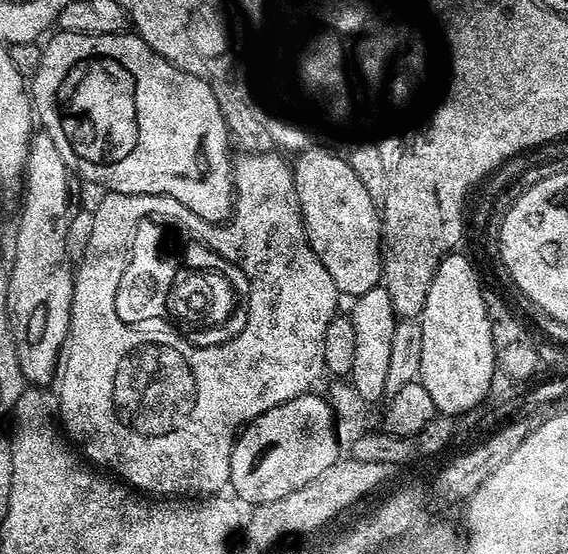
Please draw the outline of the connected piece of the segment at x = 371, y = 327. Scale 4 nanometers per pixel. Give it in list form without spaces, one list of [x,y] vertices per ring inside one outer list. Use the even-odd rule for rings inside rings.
[[[382,284],[374,285],[360,297],[354,298],[353,304],[355,306],[349,310],[349,316],[353,323],[357,351],[349,381],[363,397],[364,402],[371,403],[371,401],[381,400],[387,393],[389,355],[393,352],[393,331],[397,324],[397,314],[389,291]]]

